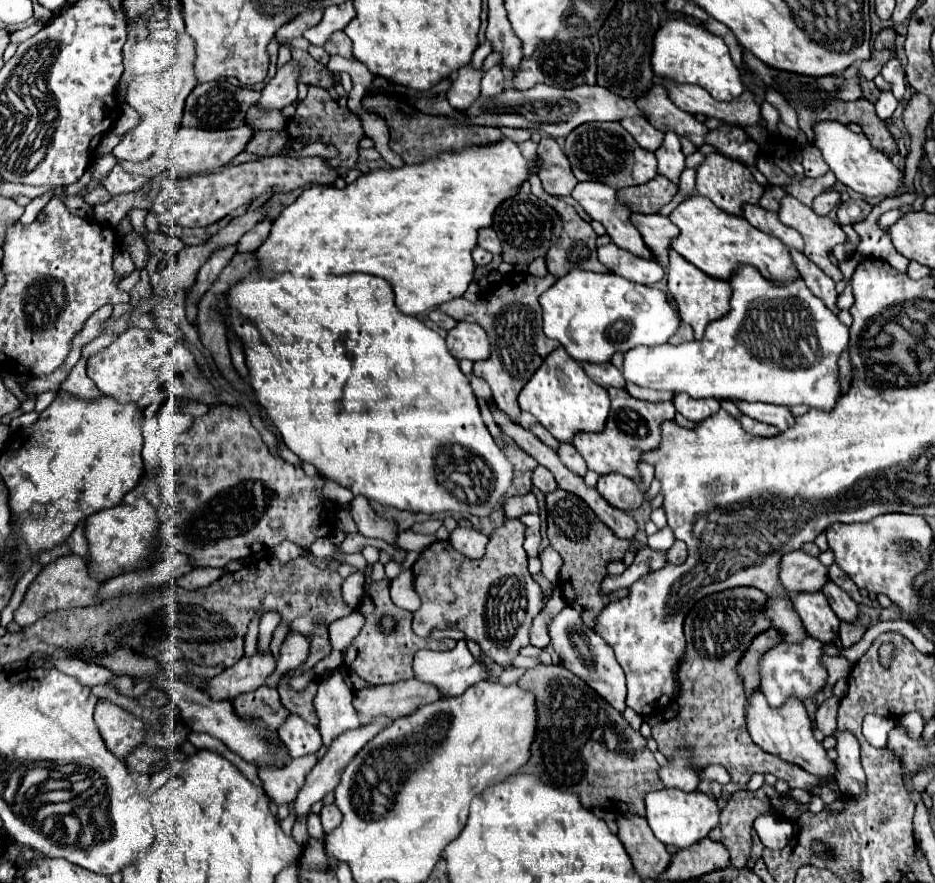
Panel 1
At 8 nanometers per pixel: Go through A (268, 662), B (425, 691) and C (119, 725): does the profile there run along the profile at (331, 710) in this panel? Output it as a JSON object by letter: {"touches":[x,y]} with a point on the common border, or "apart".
{"A":"apart","B":{"touches":[355,708]},"C":"apart"}

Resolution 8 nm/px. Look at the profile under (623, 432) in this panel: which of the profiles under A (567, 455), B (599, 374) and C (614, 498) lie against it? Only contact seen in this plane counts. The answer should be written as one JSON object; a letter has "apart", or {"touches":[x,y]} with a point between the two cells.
{"A":{"touches":[581,455]},"B":{"touches":[616,387]},"C":{"touches":[620,474]}}

